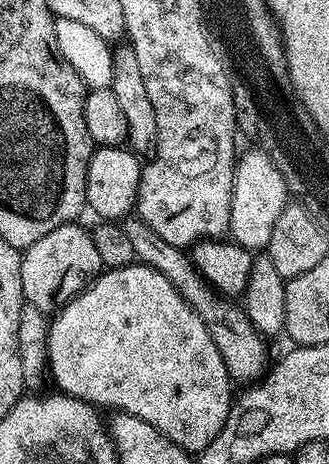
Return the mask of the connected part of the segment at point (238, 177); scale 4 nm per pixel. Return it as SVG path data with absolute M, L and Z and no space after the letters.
M257 151L243 152L237 158L232 183L228 233L233 243L251 251L265 250L272 239L276 219L280 219L280 211L284 211L287 203L288 192L284 175L278 170L276 163L272 159L261 157Z

